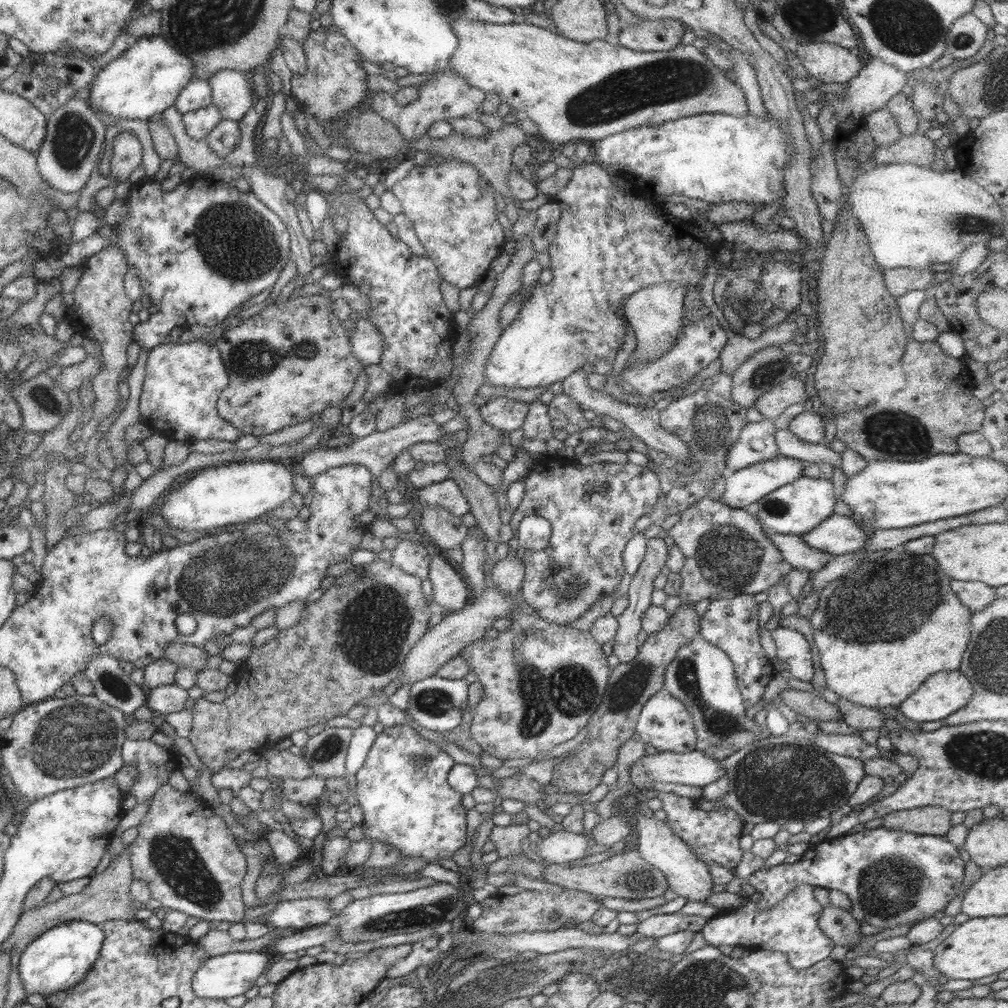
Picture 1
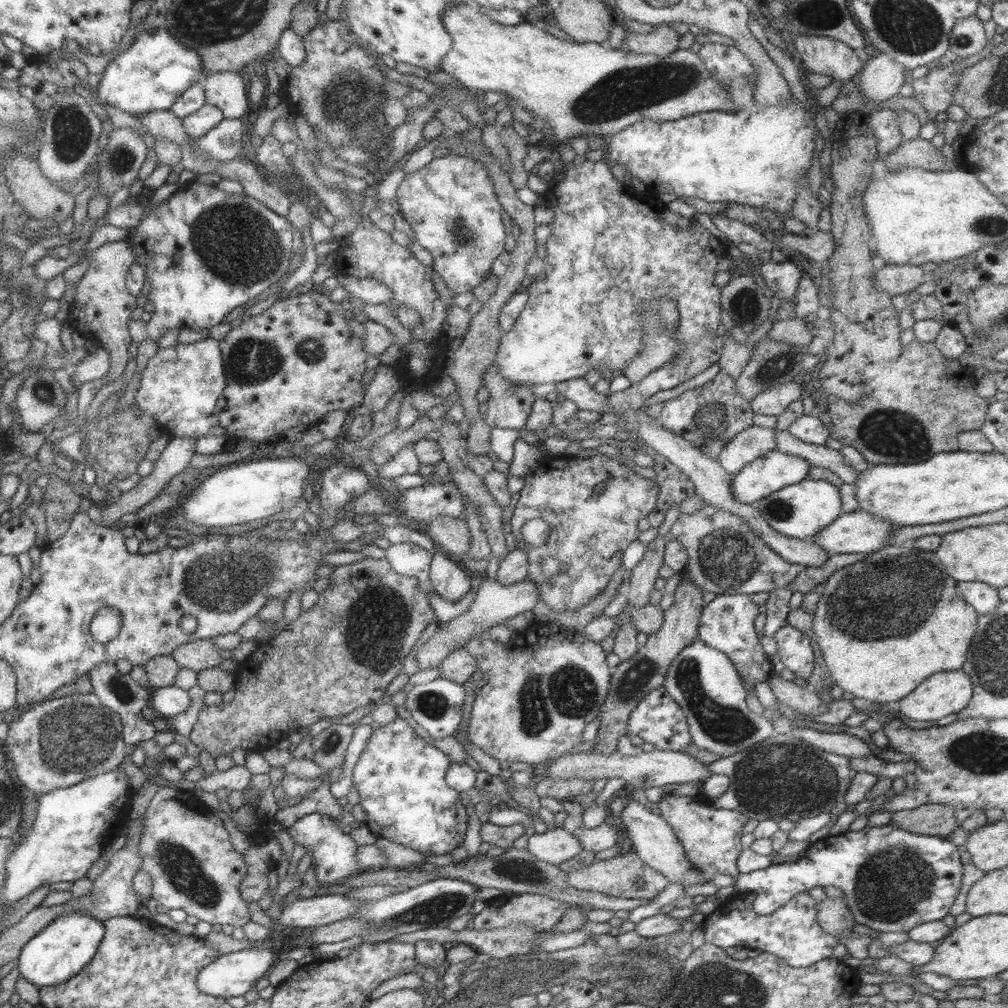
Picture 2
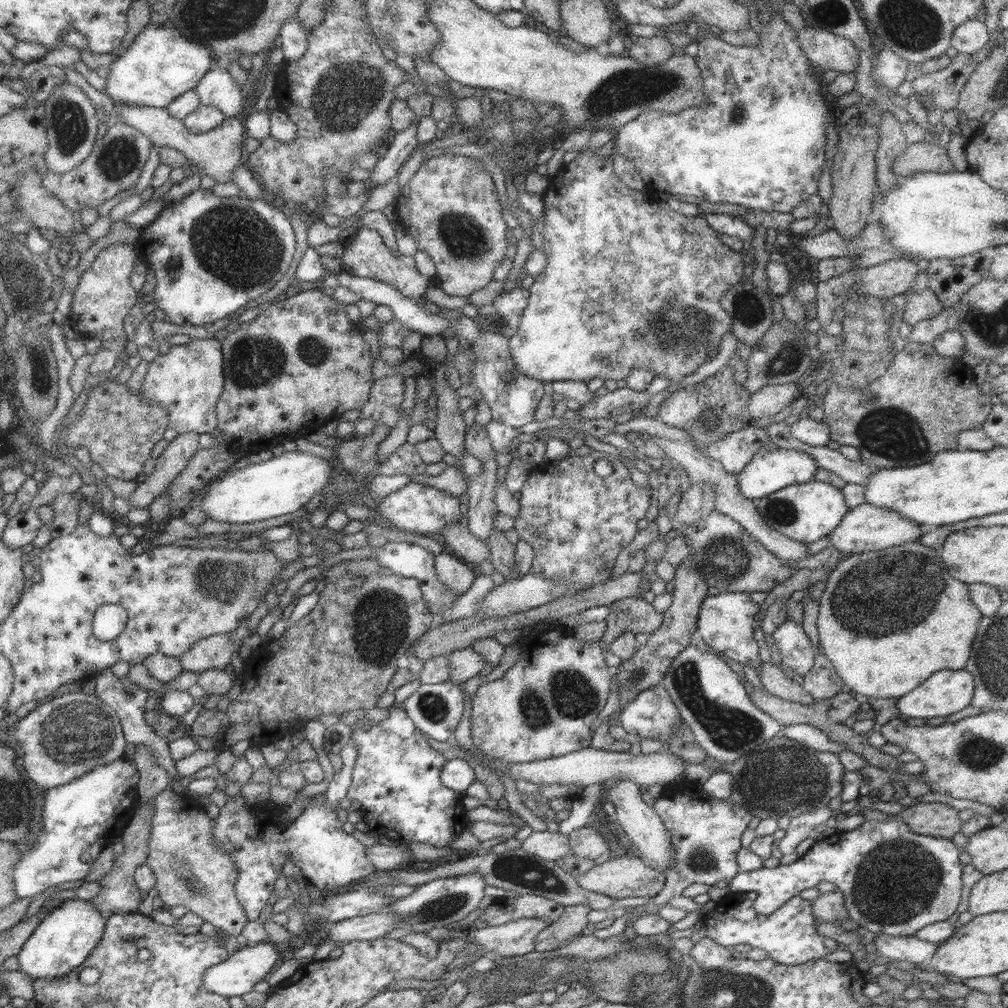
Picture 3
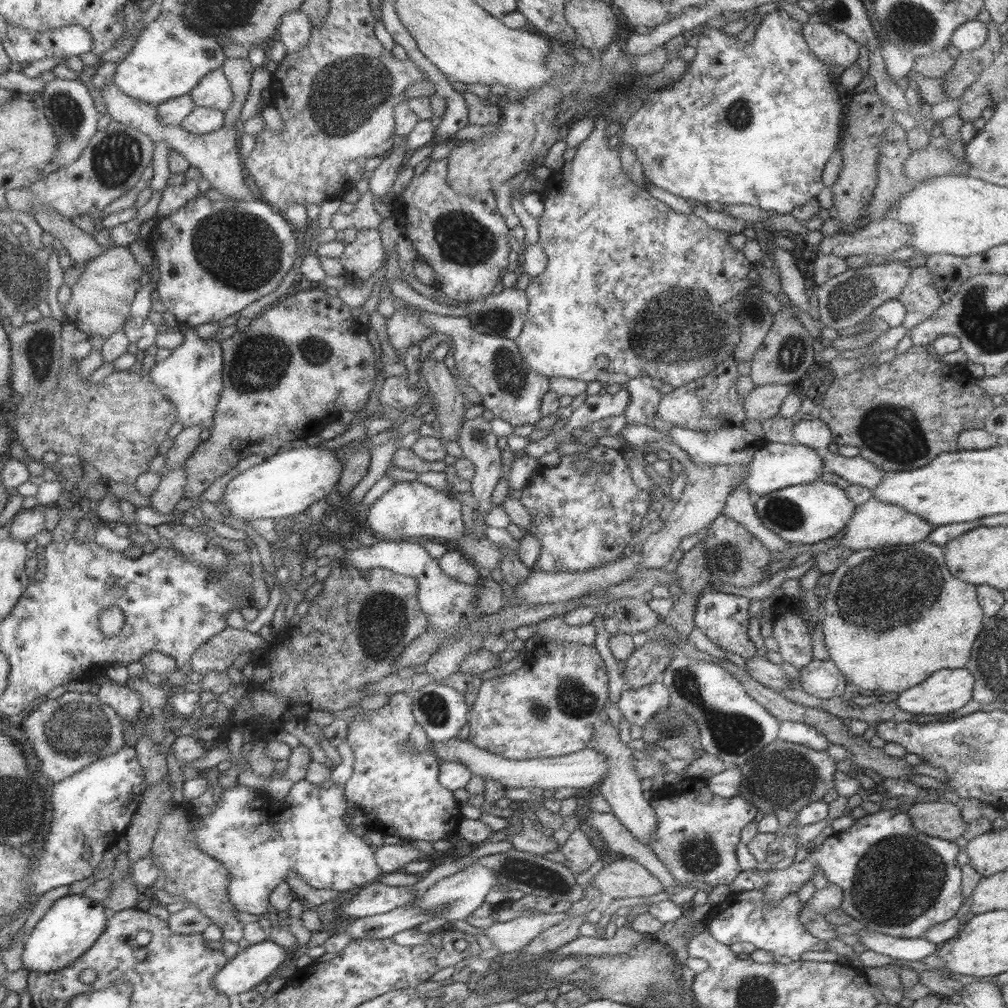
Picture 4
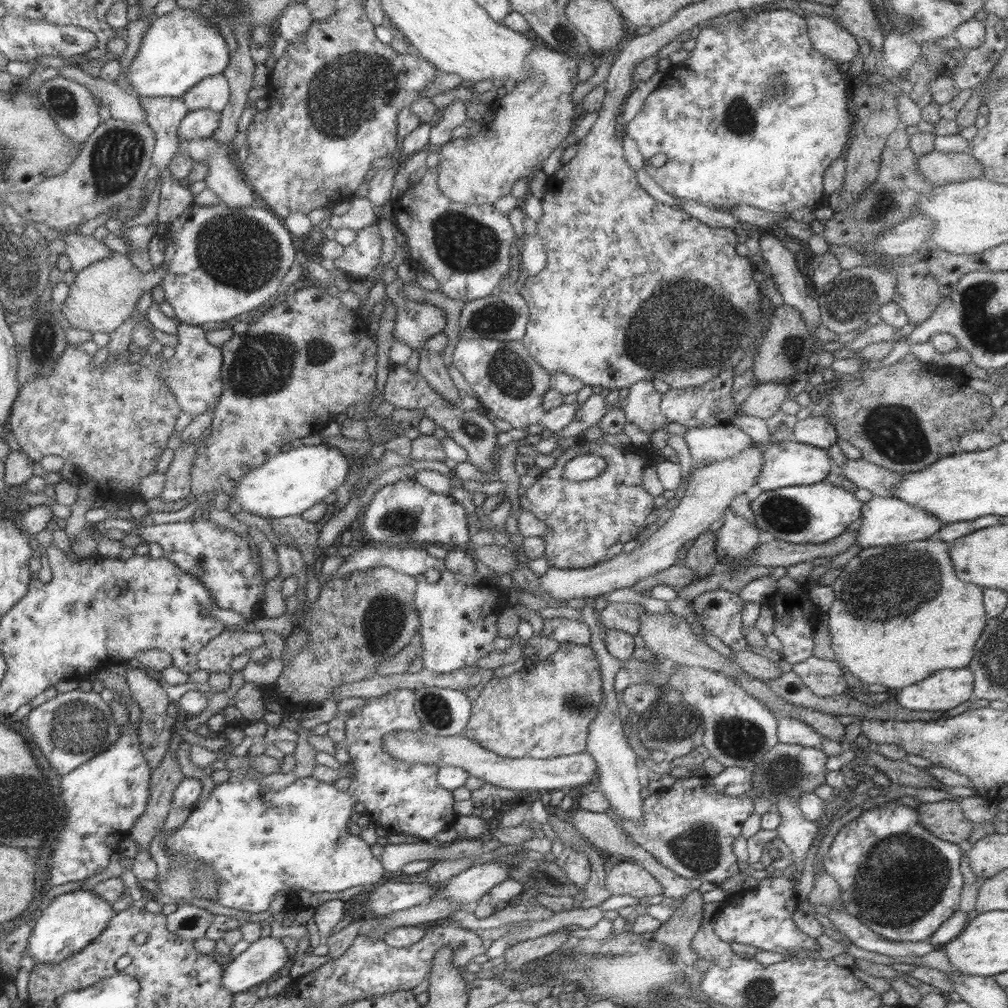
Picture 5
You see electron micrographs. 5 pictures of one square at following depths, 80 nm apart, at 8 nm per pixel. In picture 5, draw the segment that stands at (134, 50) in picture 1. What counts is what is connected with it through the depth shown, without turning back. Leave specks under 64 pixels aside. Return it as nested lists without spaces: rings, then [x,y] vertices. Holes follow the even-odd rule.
[[[174,9],[173,11],[154,16],[148,29],[141,38],[138,53],[127,69],[127,73],[121,75],[119,80],[126,78],[132,86],[132,92],[137,96],[170,96],[180,97],[186,90],[195,86],[202,78],[222,74],[227,66],[229,58],[229,48],[219,34],[216,26],[209,26],[203,18],[197,16],[196,10]]]

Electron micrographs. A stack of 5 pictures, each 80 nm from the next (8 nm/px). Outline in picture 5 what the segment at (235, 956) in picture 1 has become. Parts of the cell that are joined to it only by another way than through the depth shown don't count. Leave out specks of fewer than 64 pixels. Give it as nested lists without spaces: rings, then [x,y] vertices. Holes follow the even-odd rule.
[[[277,937],[258,938],[225,966],[221,986],[231,994],[246,992],[271,979],[287,960],[287,951]]]

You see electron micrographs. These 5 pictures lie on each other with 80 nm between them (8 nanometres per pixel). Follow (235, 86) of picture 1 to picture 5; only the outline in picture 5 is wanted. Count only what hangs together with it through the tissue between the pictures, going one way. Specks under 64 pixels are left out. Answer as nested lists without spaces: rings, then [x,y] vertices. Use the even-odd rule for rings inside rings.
[[[222,74],[202,78],[180,98],[188,111],[205,109],[220,113],[229,100],[227,79]]]

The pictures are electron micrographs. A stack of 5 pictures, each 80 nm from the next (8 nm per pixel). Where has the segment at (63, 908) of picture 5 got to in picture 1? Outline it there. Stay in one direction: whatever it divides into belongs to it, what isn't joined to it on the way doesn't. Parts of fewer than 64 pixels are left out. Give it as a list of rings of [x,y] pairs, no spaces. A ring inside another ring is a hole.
[[[67,920],[41,933],[20,952],[18,975],[25,994],[39,994],[44,997],[45,994],[69,990],[73,984],[81,982],[90,966],[93,966],[103,939],[100,925],[83,920]]]

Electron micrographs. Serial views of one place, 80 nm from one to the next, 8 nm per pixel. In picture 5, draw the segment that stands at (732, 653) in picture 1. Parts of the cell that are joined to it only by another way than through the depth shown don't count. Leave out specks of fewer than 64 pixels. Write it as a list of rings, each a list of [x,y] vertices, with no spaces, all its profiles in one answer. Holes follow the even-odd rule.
[[[714,589],[702,592],[693,599],[693,608],[697,616],[697,624],[701,625],[703,630],[713,633],[721,642],[724,642],[729,649],[745,650],[748,645],[745,641],[746,628],[743,628],[740,612],[745,605],[743,599],[738,594],[724,590]]]

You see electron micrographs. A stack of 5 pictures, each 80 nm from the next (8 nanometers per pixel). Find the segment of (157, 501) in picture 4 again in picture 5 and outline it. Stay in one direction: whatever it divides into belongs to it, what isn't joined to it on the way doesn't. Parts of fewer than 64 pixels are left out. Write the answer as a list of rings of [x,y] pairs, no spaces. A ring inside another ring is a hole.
[[[189,444],[174,451],[174,458],[164,472],[163,489],[158,495],[164,502],[177,502],[190,496],[190,470],[197,446]]]

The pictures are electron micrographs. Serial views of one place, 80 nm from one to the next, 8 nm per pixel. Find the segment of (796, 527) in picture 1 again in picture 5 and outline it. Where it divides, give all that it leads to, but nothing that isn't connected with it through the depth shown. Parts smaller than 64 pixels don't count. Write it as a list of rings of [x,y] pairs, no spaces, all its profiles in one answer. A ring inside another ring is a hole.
[[[823,480],[811,485],[784,486],[775,490],[764,490],[750,502],[755,527],[767,539],[779,539],[791,544],[821,543],[835,538],[846,531],[851,523],[859,520],[862,502],[857,500],[851,491],[840,486],[833,486]]]

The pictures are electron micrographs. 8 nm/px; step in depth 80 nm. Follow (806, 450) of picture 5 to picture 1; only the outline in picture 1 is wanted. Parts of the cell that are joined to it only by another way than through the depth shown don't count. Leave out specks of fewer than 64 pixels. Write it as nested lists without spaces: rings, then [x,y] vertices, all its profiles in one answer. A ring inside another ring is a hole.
[[[782,455],[760,460],[745,468],[725,475],[721,504],[733,509],[742,509],[758,502],[776,488],[797,480],[802,475],[804,463]]]

